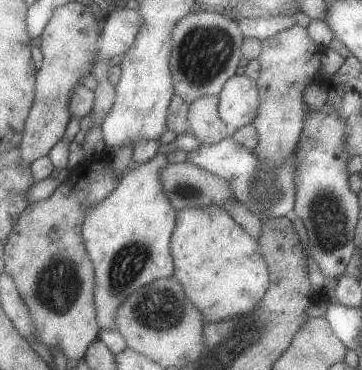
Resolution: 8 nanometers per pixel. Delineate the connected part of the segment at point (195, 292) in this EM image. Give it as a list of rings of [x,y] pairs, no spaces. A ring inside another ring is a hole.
[[[221,206],[177,210],[170,250],[175,277],[181,281],[188,299],[203,314],[205,323],[246,314],[267,291],[270,269],[259,242]]]

